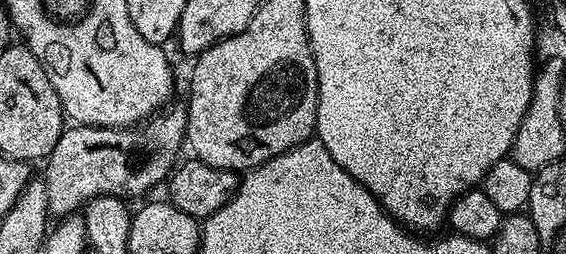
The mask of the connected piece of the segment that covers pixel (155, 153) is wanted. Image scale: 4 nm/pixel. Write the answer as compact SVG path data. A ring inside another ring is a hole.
M182 103L171 104L142 124L124 129L76 124L63 128L56 147L44 161L51 214L58 219L77 214L94 197L145 198L149 189L173 174L186 144L186 105Z

